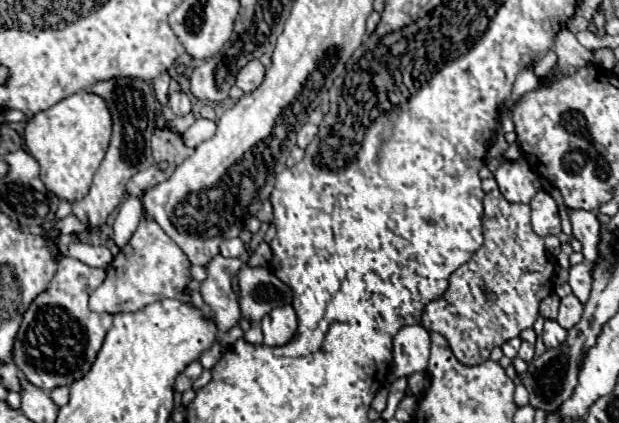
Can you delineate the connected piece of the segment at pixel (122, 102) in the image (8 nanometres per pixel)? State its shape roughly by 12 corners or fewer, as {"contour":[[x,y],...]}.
{"contour":[[110,79],[90,91],[108,101],[114,131],[82,223],[102,227],[128,179],[154,165],[158,103],[142,79]]}

